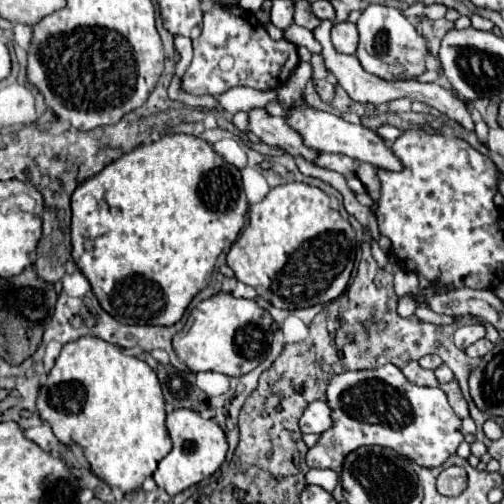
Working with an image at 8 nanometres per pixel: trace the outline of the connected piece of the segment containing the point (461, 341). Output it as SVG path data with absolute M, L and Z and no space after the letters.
M481 323L477 325L463 325L455 331L455 345L459 349L467 349L471 343L479 341L485 337L485 327Z

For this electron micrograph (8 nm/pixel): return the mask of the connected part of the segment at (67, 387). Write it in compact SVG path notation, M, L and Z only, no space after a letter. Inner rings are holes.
M81 337L77 341L71 341L67 345L63 345L61 355L55 359L55 365L51 369L51 373L47 375L47 383L41 387L39 391L39 399L37 399L37 411L41 421L49 423L55 437L65 443L65 445L79 445L83 449L83 457L89 461L93 475L97 475L101 481L105 481L107 485L117 485L121 487L123 493L133 493L141 487L141 483L153 475L153 471L157 469L157 463L161 461L161 457L165 457L171 449L171 439L167 435L167 427L165 427L165 401L163 401L163 393L161 393L161 385L157 381L155 371L141 359L137 357L127 357L121 353L121 349L117 345L111 345L107 341L101 341L97 337Z

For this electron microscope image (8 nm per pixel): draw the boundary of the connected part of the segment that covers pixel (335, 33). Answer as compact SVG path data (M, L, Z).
M349 21L345 23L339 23L331 29L331 39L333 39L333 45L337 49L337 53L343 53L343 55L353 55L355 53L355 47L357 47L357 27Z

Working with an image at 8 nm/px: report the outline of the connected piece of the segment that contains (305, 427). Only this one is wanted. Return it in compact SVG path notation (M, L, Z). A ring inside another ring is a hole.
M313 401L305 407L305 413L299 421L301 433L323 433L331 427L329 407L325 401Z

